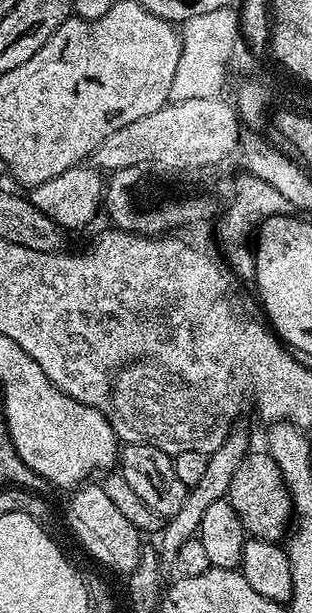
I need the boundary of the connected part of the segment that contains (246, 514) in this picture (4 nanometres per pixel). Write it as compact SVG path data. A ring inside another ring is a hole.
M251 450L244 461L240 461L232 476L228 498L249 538L263 539L269 543L278 543L287 538L292 527L294 503L290 500L290 490L284 481L280 465L276 465L276 461L272 461L265 450Z

